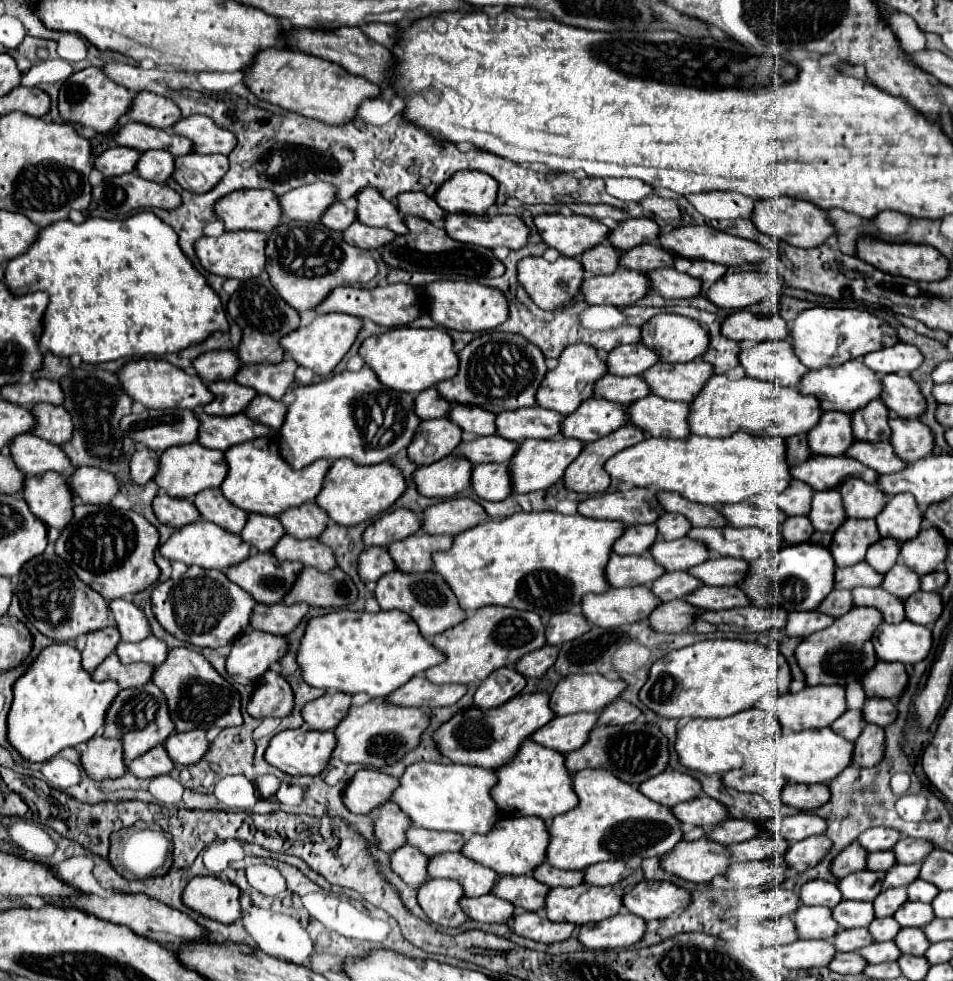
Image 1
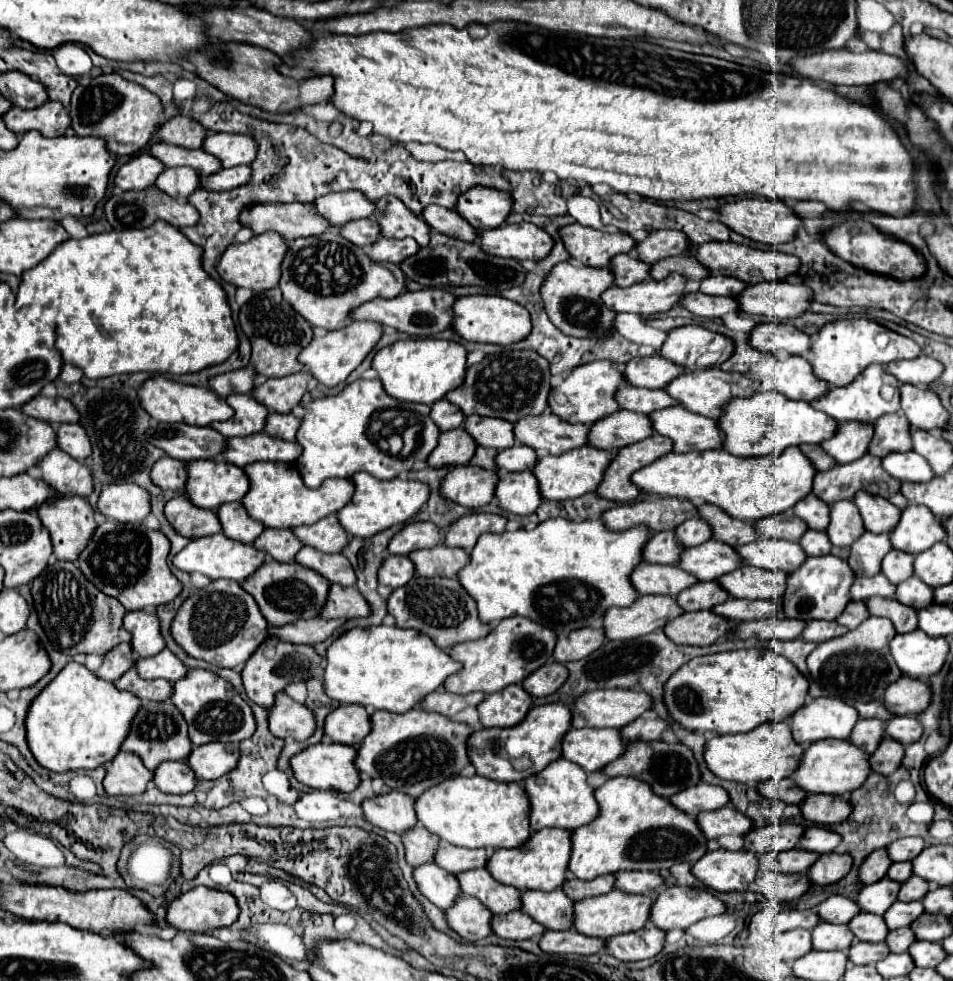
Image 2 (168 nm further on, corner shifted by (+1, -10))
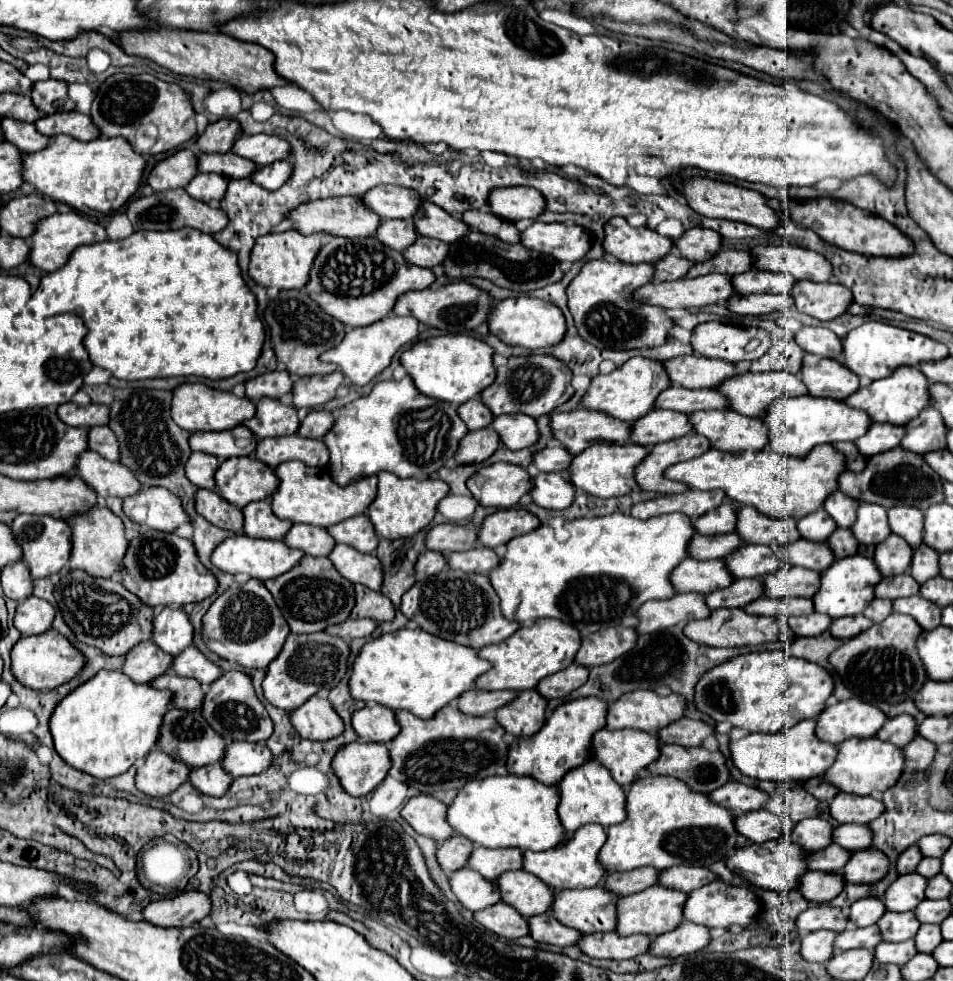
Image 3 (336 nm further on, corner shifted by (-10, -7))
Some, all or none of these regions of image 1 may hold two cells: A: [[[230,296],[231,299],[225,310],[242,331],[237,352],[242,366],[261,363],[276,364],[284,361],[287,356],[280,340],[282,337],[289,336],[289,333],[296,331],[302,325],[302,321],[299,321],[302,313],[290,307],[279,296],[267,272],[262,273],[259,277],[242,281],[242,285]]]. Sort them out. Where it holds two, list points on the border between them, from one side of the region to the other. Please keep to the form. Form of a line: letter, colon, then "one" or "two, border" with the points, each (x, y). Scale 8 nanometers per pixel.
A: one

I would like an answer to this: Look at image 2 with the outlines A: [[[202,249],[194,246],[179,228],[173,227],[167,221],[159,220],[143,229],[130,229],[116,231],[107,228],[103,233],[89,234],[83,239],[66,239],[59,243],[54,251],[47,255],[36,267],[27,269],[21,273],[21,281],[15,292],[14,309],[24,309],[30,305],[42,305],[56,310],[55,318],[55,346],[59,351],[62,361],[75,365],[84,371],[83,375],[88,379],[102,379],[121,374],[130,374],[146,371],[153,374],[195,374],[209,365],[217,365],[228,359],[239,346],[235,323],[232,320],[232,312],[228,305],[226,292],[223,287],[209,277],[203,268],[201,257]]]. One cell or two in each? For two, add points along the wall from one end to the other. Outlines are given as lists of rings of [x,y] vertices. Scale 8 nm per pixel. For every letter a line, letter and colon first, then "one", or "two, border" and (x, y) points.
A: one

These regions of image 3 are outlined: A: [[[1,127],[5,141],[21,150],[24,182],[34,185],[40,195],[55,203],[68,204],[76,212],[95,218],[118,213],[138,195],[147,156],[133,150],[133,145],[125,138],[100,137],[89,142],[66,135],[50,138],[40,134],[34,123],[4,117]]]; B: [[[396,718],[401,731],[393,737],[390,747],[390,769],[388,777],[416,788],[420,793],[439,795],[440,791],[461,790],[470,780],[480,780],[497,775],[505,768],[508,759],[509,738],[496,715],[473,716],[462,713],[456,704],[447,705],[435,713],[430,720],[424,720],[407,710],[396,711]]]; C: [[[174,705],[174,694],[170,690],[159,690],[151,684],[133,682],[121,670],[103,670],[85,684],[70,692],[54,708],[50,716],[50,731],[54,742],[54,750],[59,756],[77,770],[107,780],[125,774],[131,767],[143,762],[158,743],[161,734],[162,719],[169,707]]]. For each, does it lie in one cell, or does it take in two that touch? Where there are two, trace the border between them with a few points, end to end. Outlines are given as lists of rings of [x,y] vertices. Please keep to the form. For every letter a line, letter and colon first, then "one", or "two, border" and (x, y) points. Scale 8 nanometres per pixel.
A: two, border (50, 138), (44, 148), (38, 151), (22, 153)
B: one
C: one

